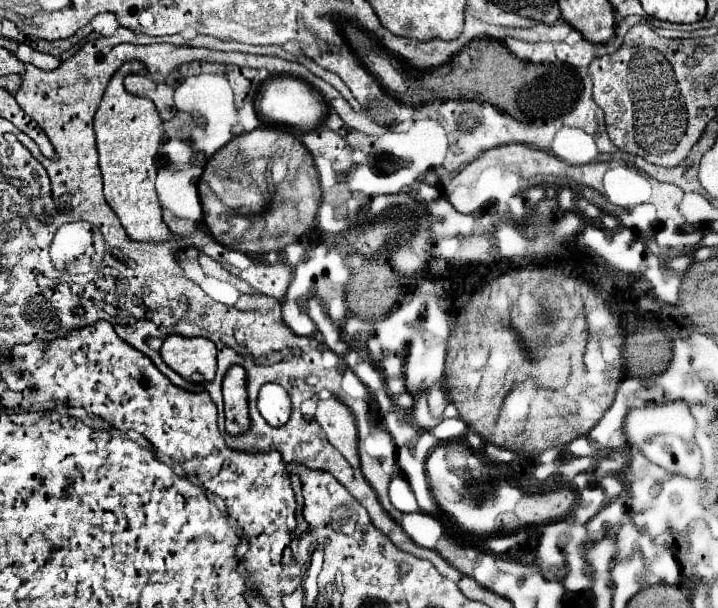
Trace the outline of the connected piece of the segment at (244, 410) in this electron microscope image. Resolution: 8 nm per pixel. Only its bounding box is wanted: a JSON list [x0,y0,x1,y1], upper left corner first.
[223,365,251,435]

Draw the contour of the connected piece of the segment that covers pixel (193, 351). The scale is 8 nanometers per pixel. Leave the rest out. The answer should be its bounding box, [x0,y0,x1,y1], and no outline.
[161,335,217,381]

